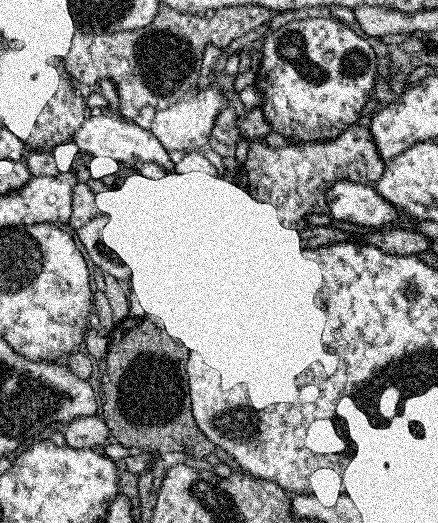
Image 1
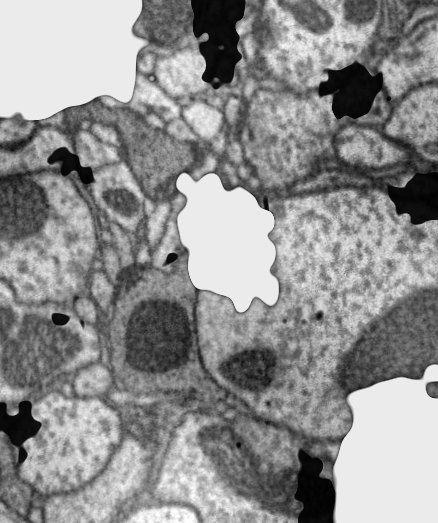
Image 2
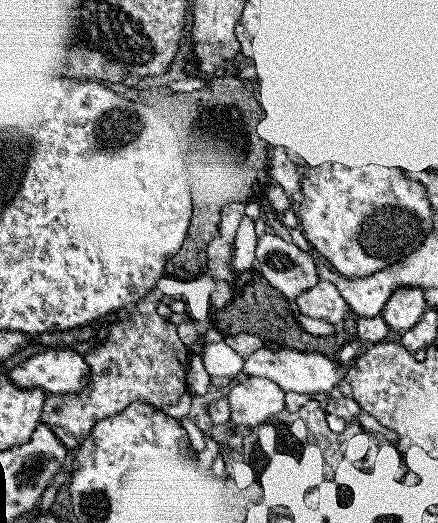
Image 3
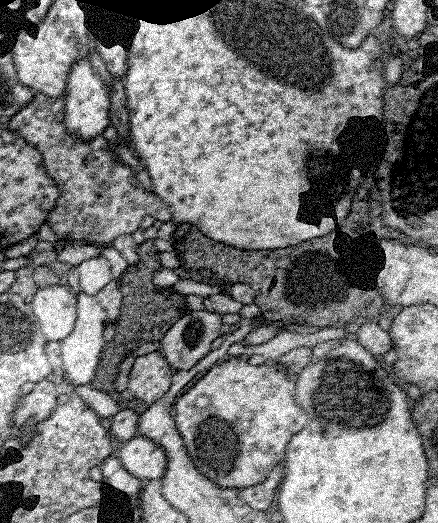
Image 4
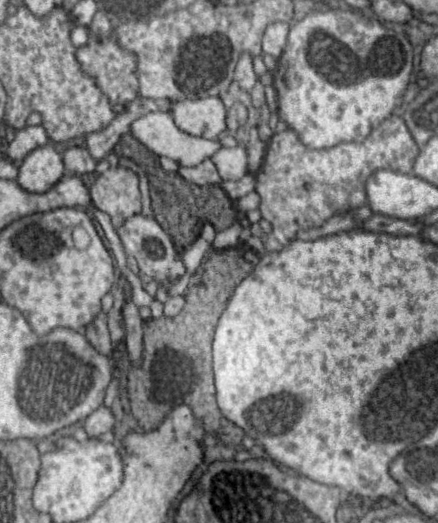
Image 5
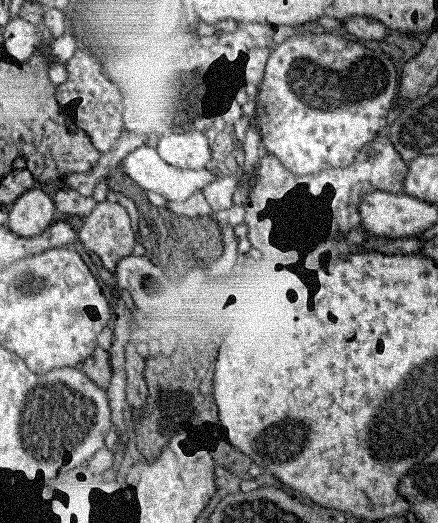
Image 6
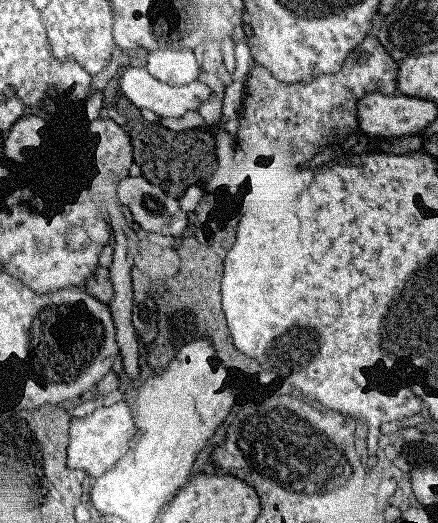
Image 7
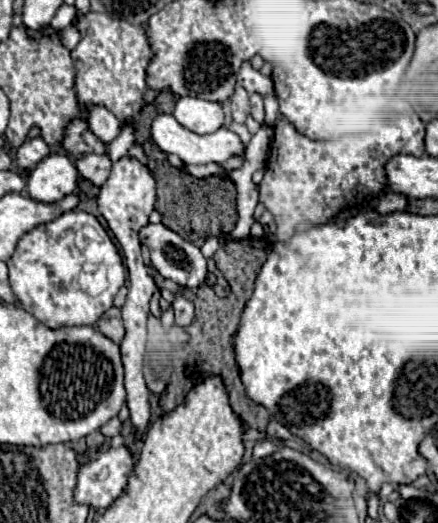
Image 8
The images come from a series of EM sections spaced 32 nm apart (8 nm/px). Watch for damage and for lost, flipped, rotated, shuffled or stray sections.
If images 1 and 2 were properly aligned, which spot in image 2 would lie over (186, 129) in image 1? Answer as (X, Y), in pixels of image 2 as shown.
(190, 74)

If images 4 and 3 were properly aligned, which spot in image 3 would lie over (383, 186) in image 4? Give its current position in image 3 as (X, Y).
(123, 74)

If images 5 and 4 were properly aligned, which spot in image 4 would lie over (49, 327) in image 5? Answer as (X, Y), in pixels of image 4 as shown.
(297, 411)

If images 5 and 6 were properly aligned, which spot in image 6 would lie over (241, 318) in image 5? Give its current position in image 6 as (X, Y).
(239, 347)

